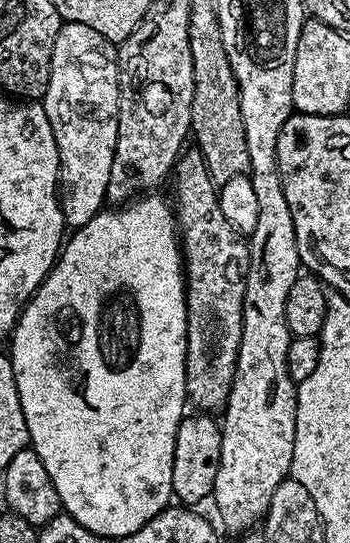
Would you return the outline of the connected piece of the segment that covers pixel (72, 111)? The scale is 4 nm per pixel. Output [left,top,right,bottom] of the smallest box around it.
[43,22,119,229]

